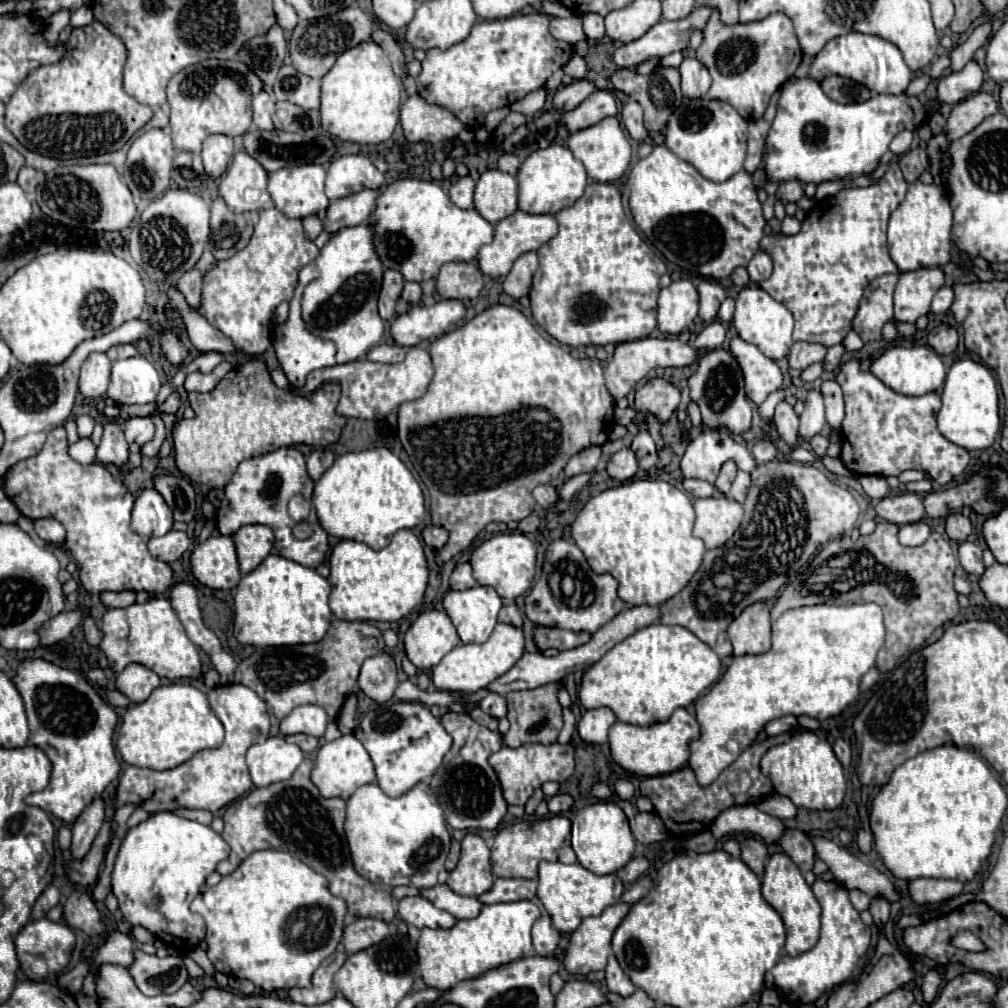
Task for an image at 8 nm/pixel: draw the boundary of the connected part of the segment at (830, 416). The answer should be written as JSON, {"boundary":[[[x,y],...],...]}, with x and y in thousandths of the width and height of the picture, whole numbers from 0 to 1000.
{"boundary":[[[819,377],[815,381],[815,393],[817,393],[817,401],[819,401],[819,417],[821,417],[821,423],[827,429],[833,429],[835,415],[837,415],[835,385],[831,383],[829,377]]]}

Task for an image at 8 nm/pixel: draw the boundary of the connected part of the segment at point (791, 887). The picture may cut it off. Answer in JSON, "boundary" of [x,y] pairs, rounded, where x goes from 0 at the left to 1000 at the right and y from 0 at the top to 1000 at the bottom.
{"boundary":[[[770,845],[764,849],[764,853],[760,857],[758,873],[756,873],[756,887],[758,887],[760,895],[766,901],[770,901],[770,905],[778,913],[778,919],[780,919],[778,942],[780,942],[780,946],[792,948],[792,946],[798,946],[800,942],[806,942],[810,938],[812,927],[813,927],[815,901],[813,901],[812,893],[808,891],[806,881],[800,877],[796,865],[792,863],[792,859],[788,859],[788,855],[778,845]]]}

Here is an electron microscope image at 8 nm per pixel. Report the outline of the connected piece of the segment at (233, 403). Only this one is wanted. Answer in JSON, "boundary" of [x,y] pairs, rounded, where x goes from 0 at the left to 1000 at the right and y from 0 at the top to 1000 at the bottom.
{"boundary":[[[248,355],[230,365],[210,389],[188,389],[187,397],[194,415],[179,417],[173,423],[175,460],[183,472],[206,484],[222,484],[236,460],[244,454],[292,440],[329,440],[343,421],[343,415],[333,411],[337,397],[335,379],[323,379],[323,383],[310,391],[296,393],[274,385],[268,377],[264,359],[258,355]]]}

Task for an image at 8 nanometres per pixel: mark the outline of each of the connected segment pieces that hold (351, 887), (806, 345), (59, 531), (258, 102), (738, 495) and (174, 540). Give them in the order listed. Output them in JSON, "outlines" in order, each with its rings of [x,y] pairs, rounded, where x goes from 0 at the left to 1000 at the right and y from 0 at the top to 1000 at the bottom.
{"outlines":[[[[302,752],[302,756],[294,762],[292,770],[282,776],[268,778],[264,782],[254,782],[246,790],[230,796],[222,806],[222,825],[220,831],[228,837],[228,851],[218,855],[214,865],[228,867],[234,859],[254,843],[284,843],[292,847],[296,853],[304,855],[310,863],[315,863],[321,871],[325,871],[327,885],[337,889],[345,897],[345,905],[349,909],[367,909],[383,915],[391,913],[391,895],[387,883],[373,881],[363,871],[359,871],[347,853],[347,843],[341,829],[341,812],[343,812],[343,796],[339,792],[321,792],[315,782],[308,774],[310,754]]],[[[788,339],[782,351],[782,359],[784,365],[788,367],[798,367],[804,361],[810,361],[817,355],[819,345],[813,341],[804,341],[804,339]]],[[[52,514],[34,516],[34,526],[36,526],[36,530],[38,530],[42,536],[50,536],[50,538],[54,538],[54,540],[63,538],[63,532],[65,532],[63,522],[62,522],[58,516],[52,516]]],[[[262,89],[250,99],[252,109],[252,125],[256,129],[272,129],[270,125],[270,113],[272,113],[272,97],[268,97]]],[[[732,466],[732,472],[730,472],[730,476],[726,478],[726,484],[724,484],[724,488],[722,488],[722,494],[726,494],[726,496],[730,496],[732,500],[736,500],[736,498],[740,496],[742,486],[744,486],[744,470]]],[[[169,526],[167,530],[159,532],[159,534],[151,534],[147,538],[147,546],[153,554],[161,556],[161,558],[175,558],[188,542],[188,534],[185,528],[177,528],[177,526]]]]}

